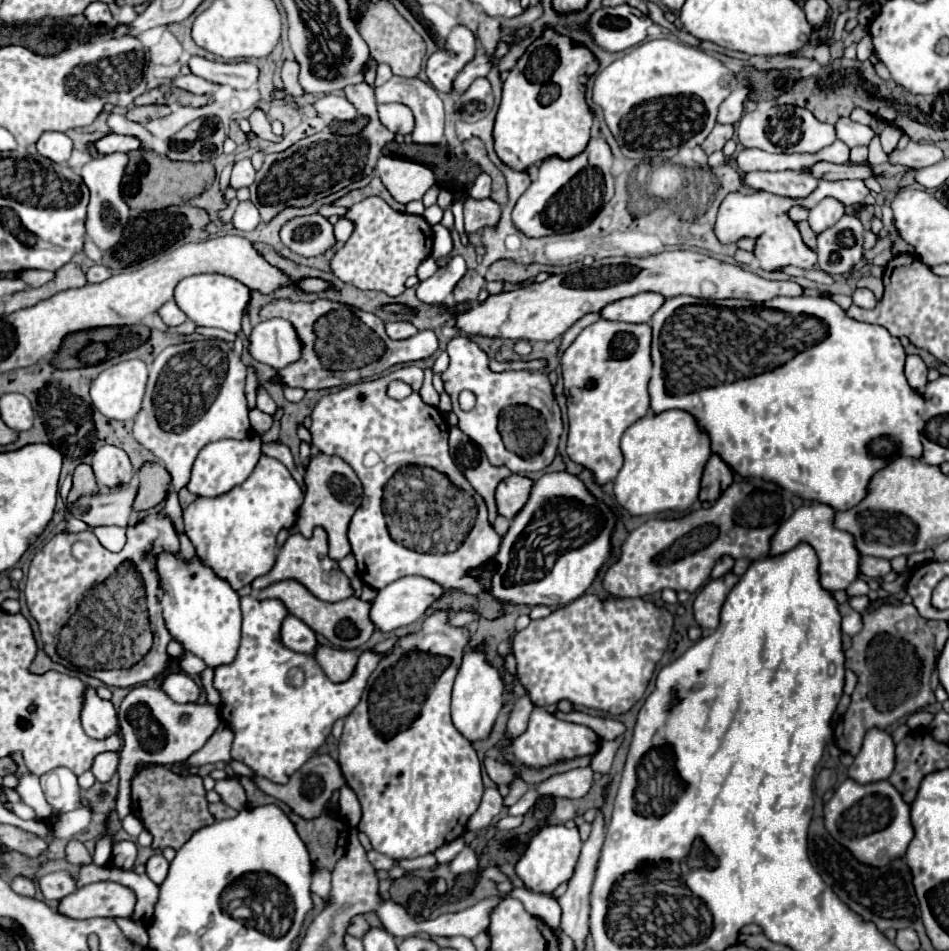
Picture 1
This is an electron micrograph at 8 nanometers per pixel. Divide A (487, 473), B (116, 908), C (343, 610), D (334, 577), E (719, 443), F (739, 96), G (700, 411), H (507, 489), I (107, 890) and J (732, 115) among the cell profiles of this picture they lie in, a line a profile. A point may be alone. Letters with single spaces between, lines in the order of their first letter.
A
B I
C
D
E G
F J
H

